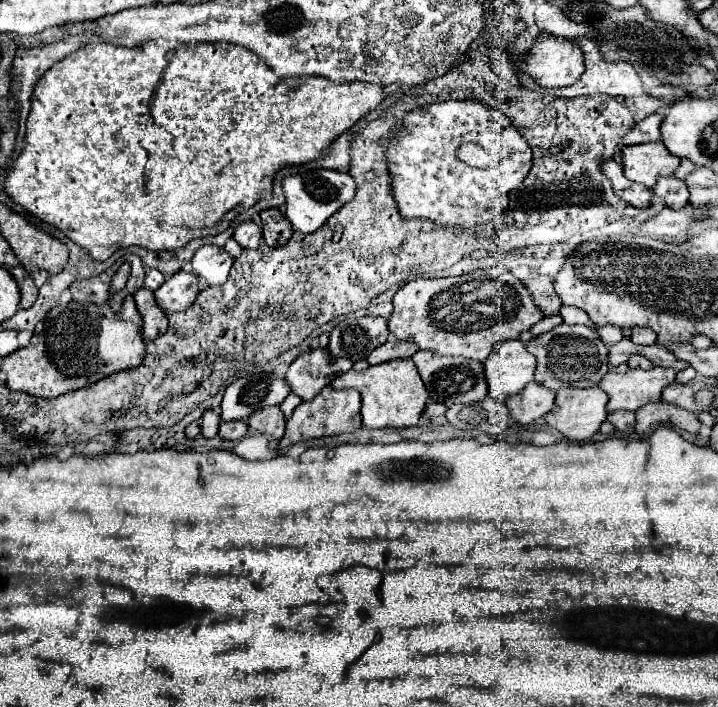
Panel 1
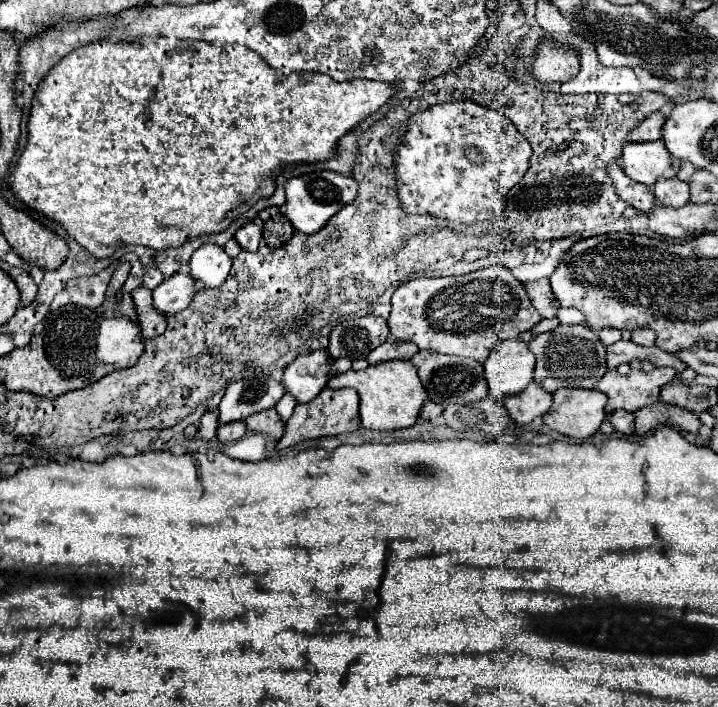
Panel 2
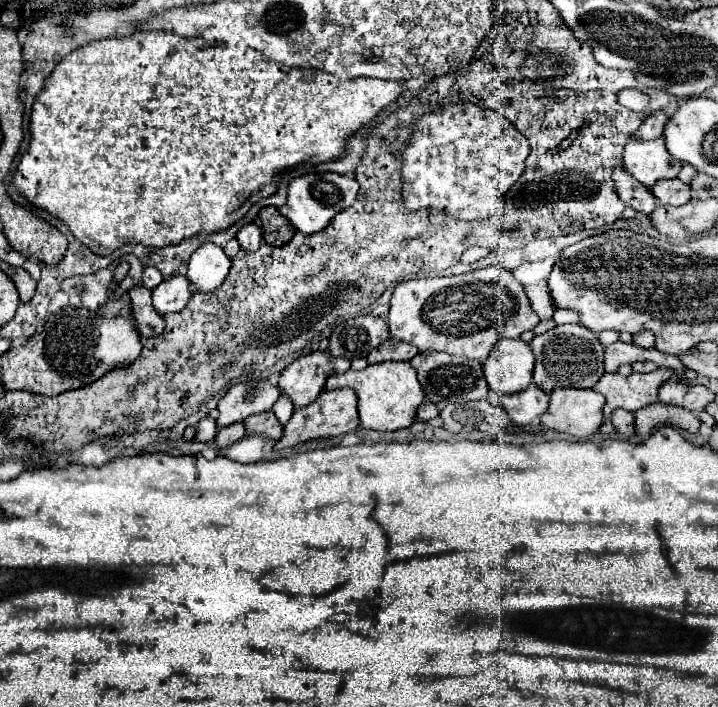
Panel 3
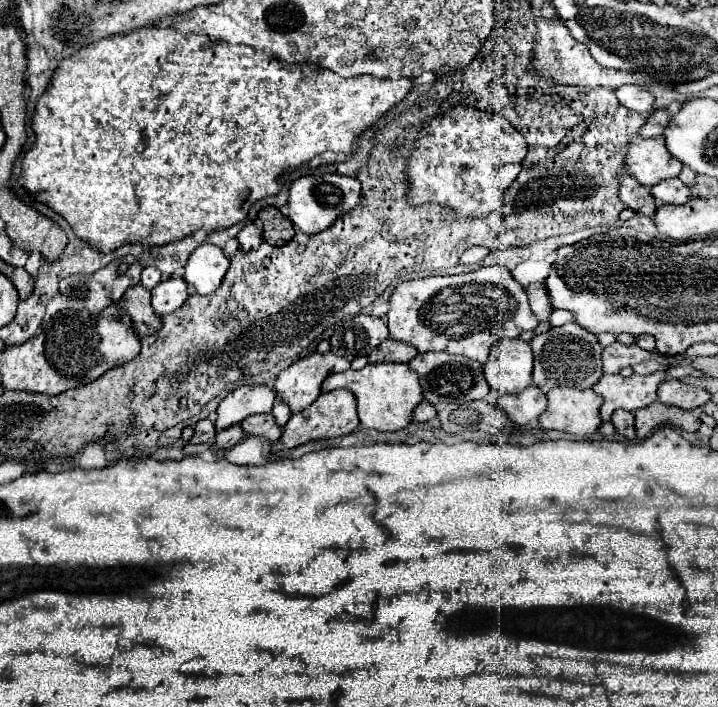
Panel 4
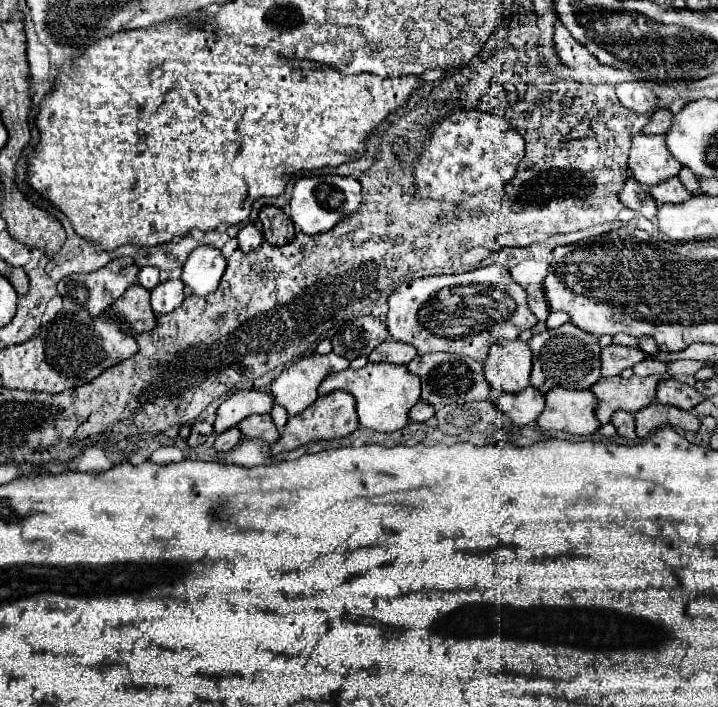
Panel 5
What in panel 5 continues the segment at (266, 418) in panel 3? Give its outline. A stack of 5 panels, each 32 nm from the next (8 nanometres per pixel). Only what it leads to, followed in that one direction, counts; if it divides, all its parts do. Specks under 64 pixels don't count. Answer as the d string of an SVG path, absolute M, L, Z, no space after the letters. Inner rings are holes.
M270 414L248 416L238 424L238 430L246 440L264 440L266 444L274 444L280 438L276 426L272 424Z

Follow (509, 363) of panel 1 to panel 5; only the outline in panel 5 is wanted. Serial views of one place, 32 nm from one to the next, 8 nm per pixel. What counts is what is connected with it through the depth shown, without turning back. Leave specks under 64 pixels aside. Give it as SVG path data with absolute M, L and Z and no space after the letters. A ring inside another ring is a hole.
M522 340L496 342L490 348L484 374L496 390L520 392L530 384L532 352Z

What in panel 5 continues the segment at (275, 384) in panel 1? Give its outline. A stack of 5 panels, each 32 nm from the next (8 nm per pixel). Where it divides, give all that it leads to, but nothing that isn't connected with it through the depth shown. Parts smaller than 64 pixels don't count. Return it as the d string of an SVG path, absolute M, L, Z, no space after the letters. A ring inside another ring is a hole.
M240 390L220 404L214 420L214 432L222 434L234 428L244 418L254 414L268 414L270 410L272 410L272 396L268 392Z

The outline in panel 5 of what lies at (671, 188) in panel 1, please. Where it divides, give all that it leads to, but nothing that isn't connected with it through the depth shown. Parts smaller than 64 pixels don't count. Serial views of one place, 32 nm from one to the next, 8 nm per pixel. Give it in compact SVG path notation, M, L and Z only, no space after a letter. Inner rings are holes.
M668 178L668 180L664 180L664 182L658 182L658 184L650 186L648 192L650 192L650 196L656 200L658 206L662 206L662 204L666 204L666 202L678 204L678 202L688 200L688 196L690 196L688 190L680 184L678 178Z

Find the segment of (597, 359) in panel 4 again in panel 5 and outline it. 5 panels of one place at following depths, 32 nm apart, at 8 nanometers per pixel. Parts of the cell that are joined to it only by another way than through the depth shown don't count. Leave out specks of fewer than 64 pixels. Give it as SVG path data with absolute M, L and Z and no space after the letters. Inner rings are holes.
M564 324L556 330L546 330L528 342L532 348L532 376L530 382L542 394L546 394L554 386L568 386L574 390L588 390L600 378L600 346L598 338L576 328L574 324Z

